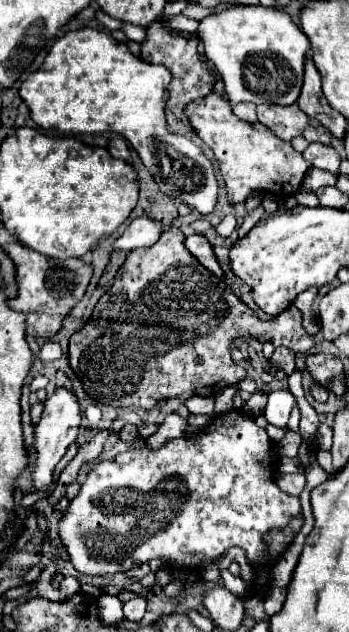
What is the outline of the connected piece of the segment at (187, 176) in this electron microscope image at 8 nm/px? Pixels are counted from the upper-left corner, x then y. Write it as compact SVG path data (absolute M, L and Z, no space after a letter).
M80 28L74 32L66 32L62 38L54 42L42 68L30 74L26 82L22 82L20 96L28 104L32 120L44 130L56 130L62 134L82 134L82 132L102 134L110 130L122 134L134 146L144 166L154 176L162 194L178 198L198 214L208 216L216 206L218 182L214 176L212 162L204 156L204 152L192 140L170 134L166 128L166 116L162 108L166 104L166 88L170 80L172 80L170 70L140 60L128 50L126 44L114 40L110 34L102 30L98 32L96 28Z

